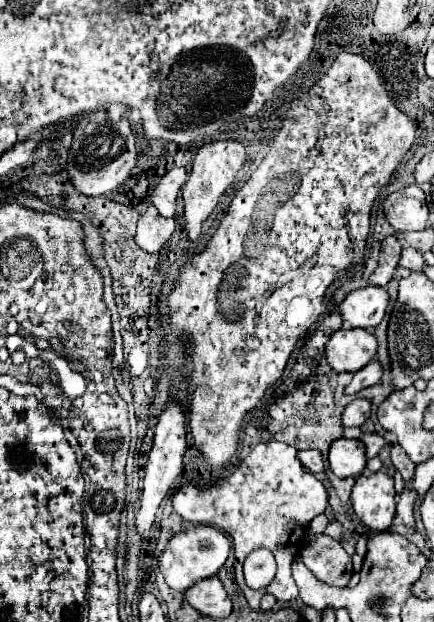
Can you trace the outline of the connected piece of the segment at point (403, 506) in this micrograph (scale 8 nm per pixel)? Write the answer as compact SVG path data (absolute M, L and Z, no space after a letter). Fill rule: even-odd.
M407 486L407 490L403 490L403 494L399 496L399 502L397 502L397 516L401 518L401 522L407 528L413 528L413 530L415 530L415 518L413 518L415 500L417 500L417 494Z

